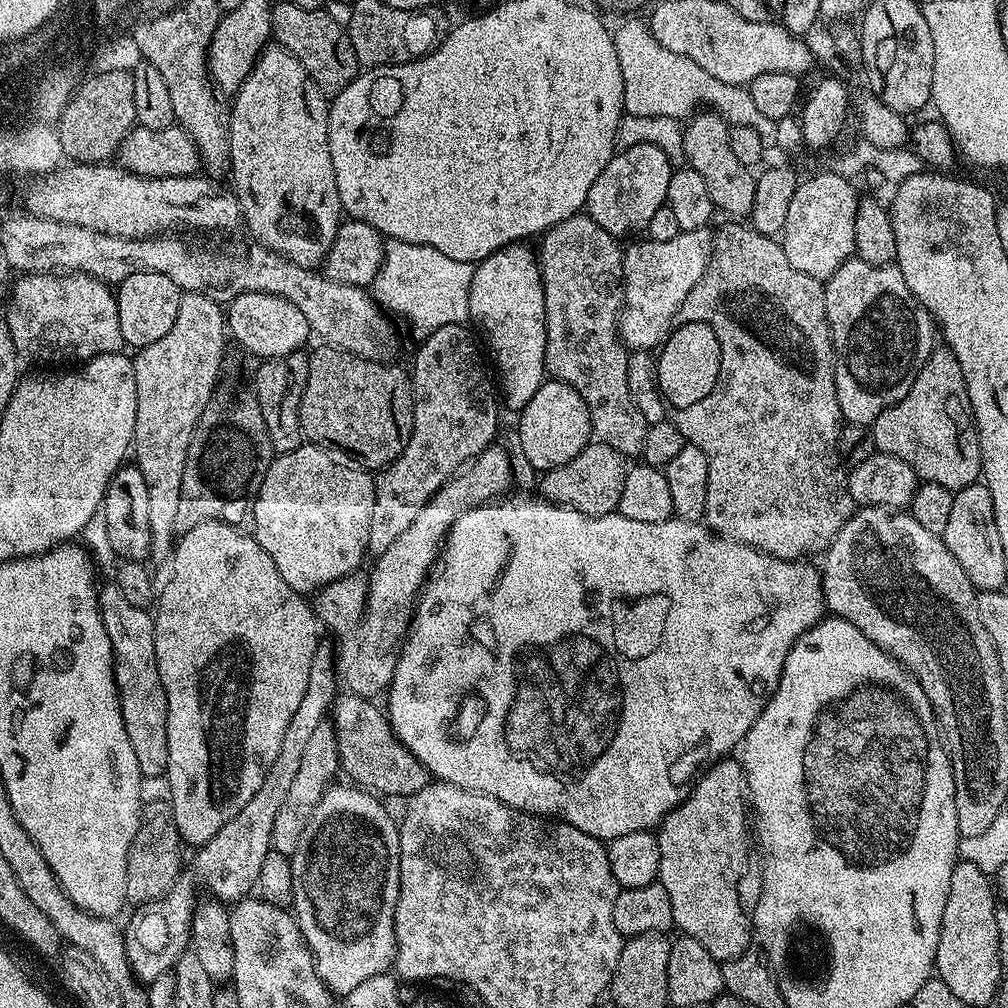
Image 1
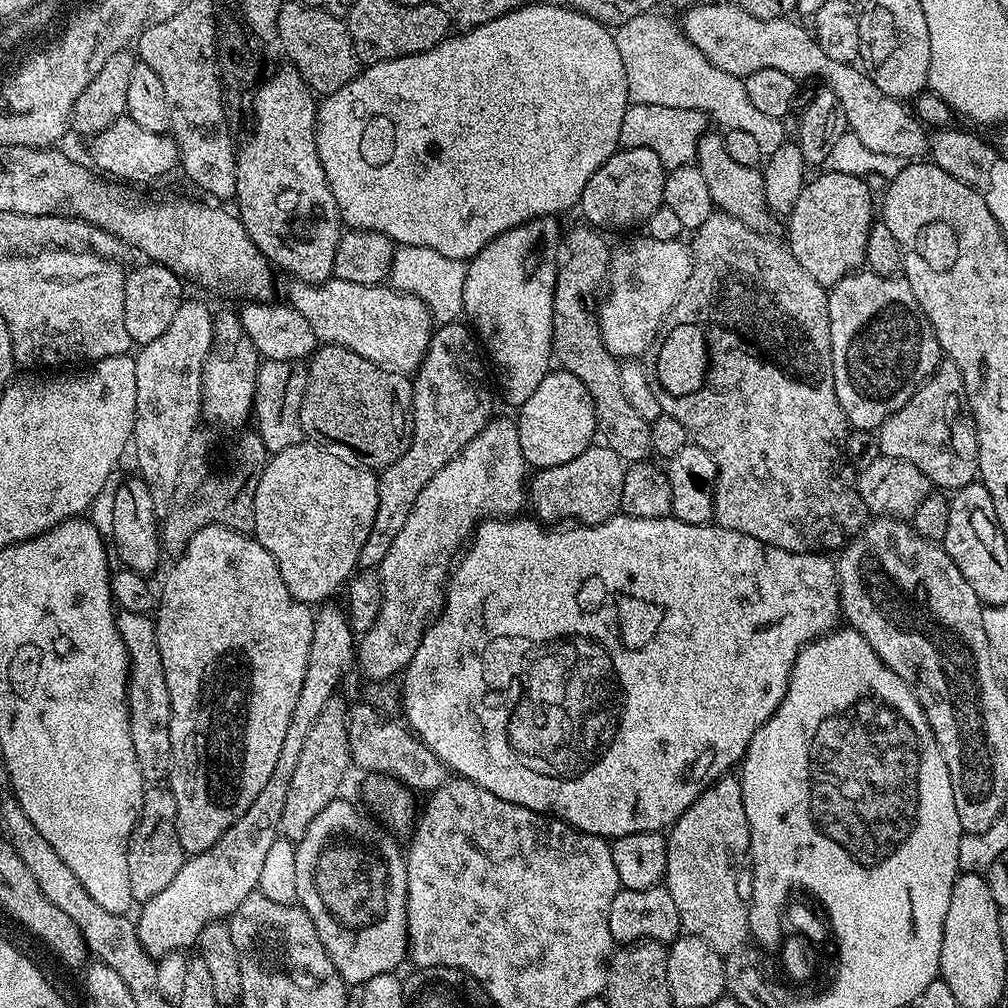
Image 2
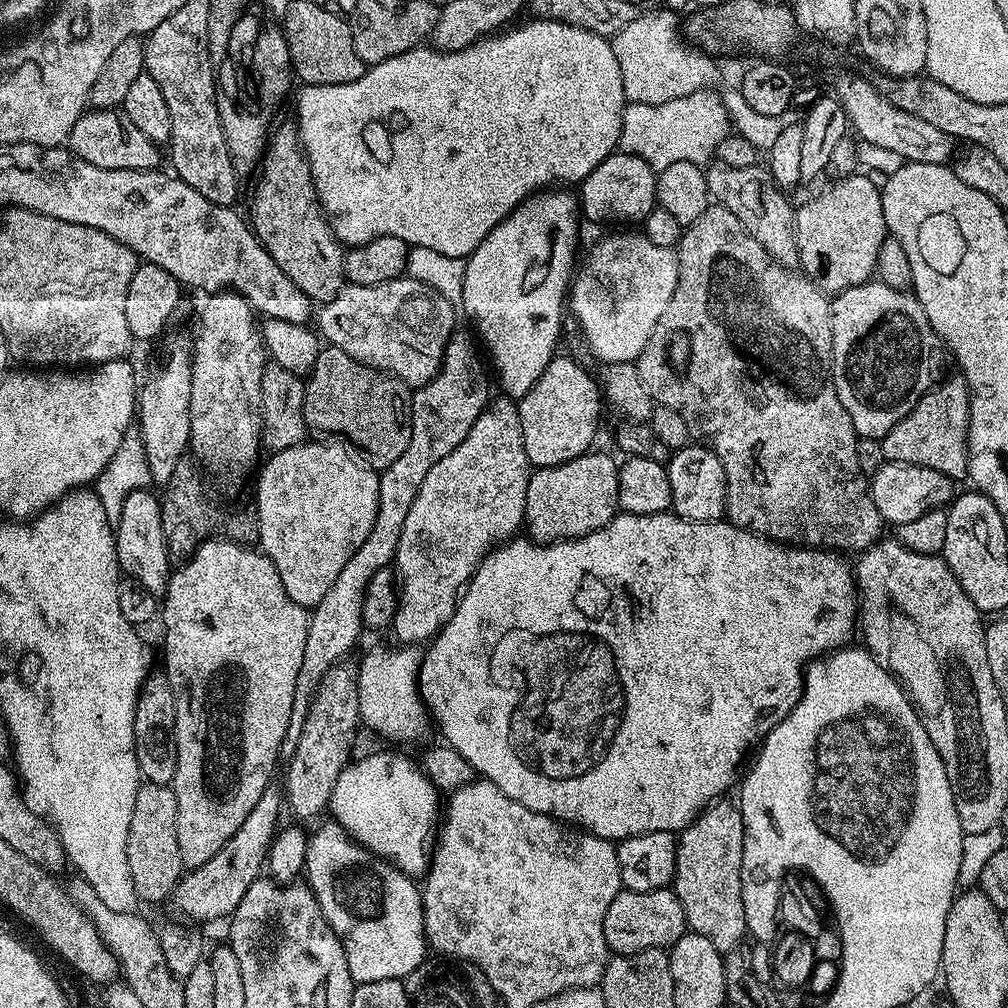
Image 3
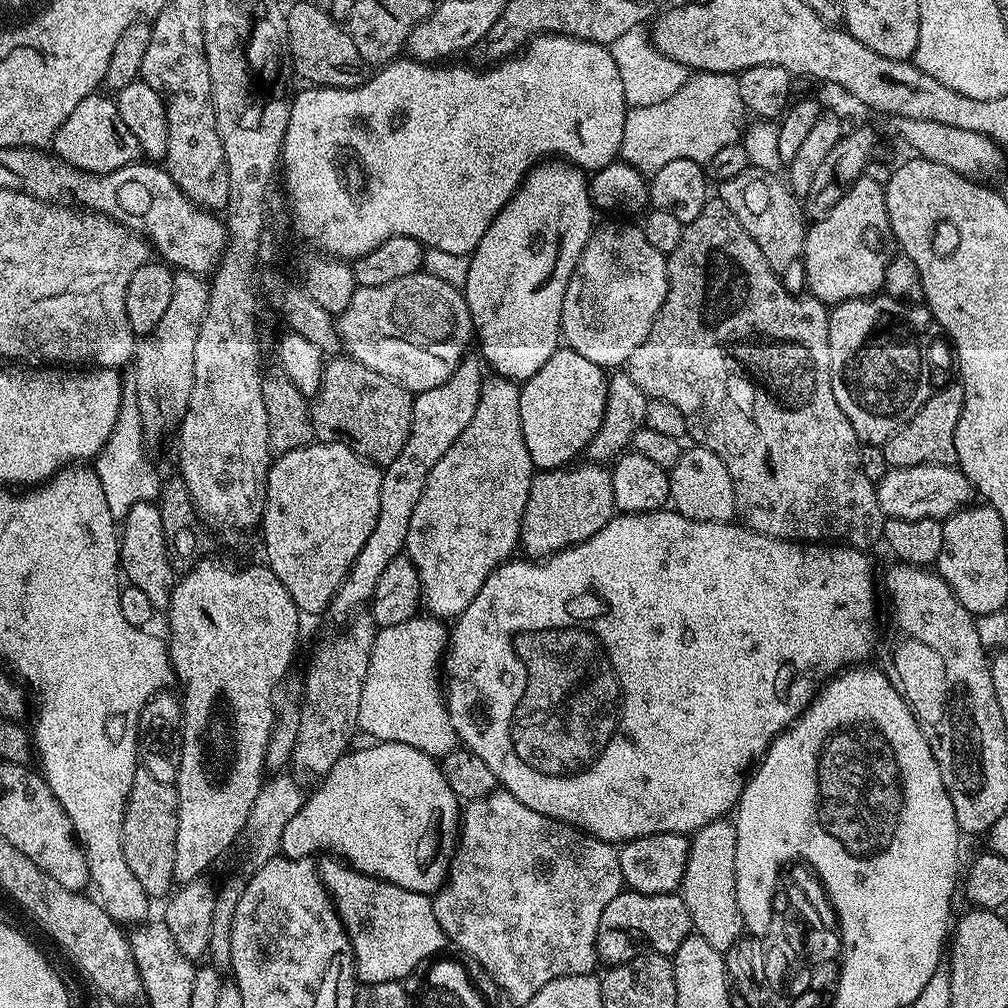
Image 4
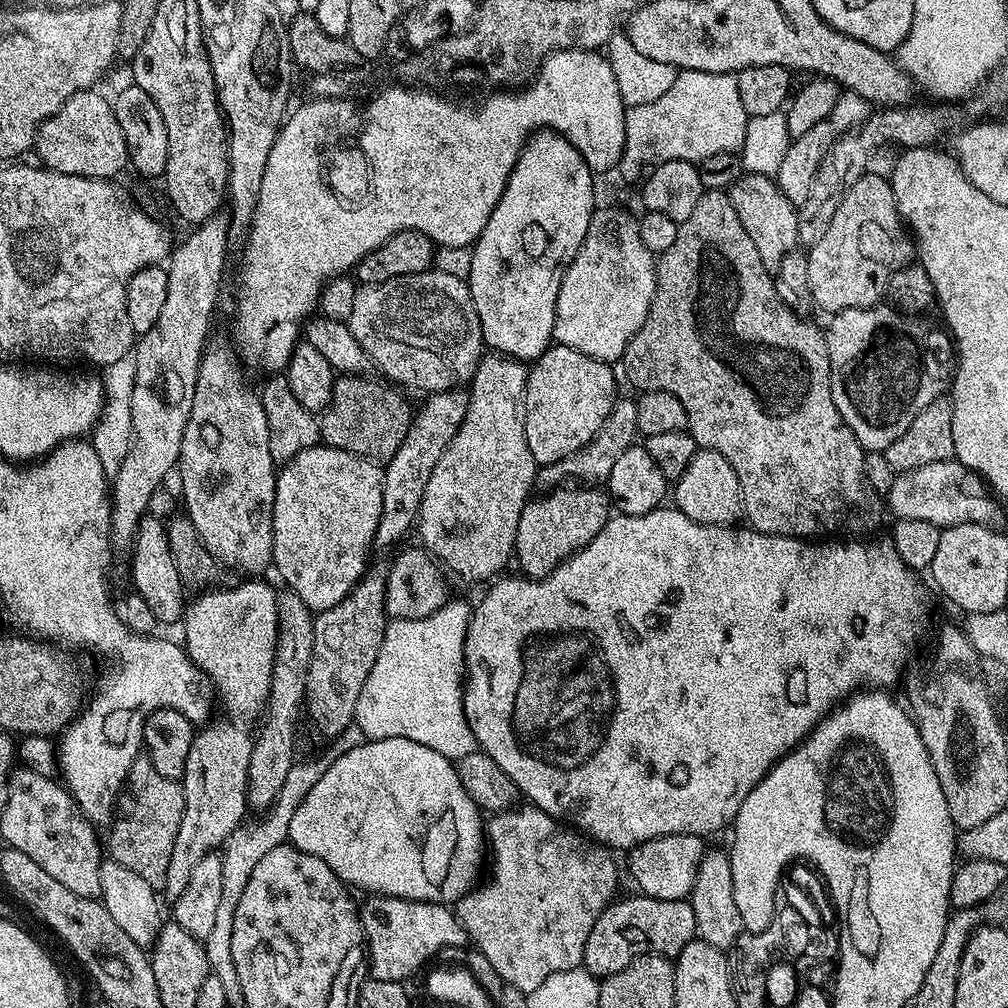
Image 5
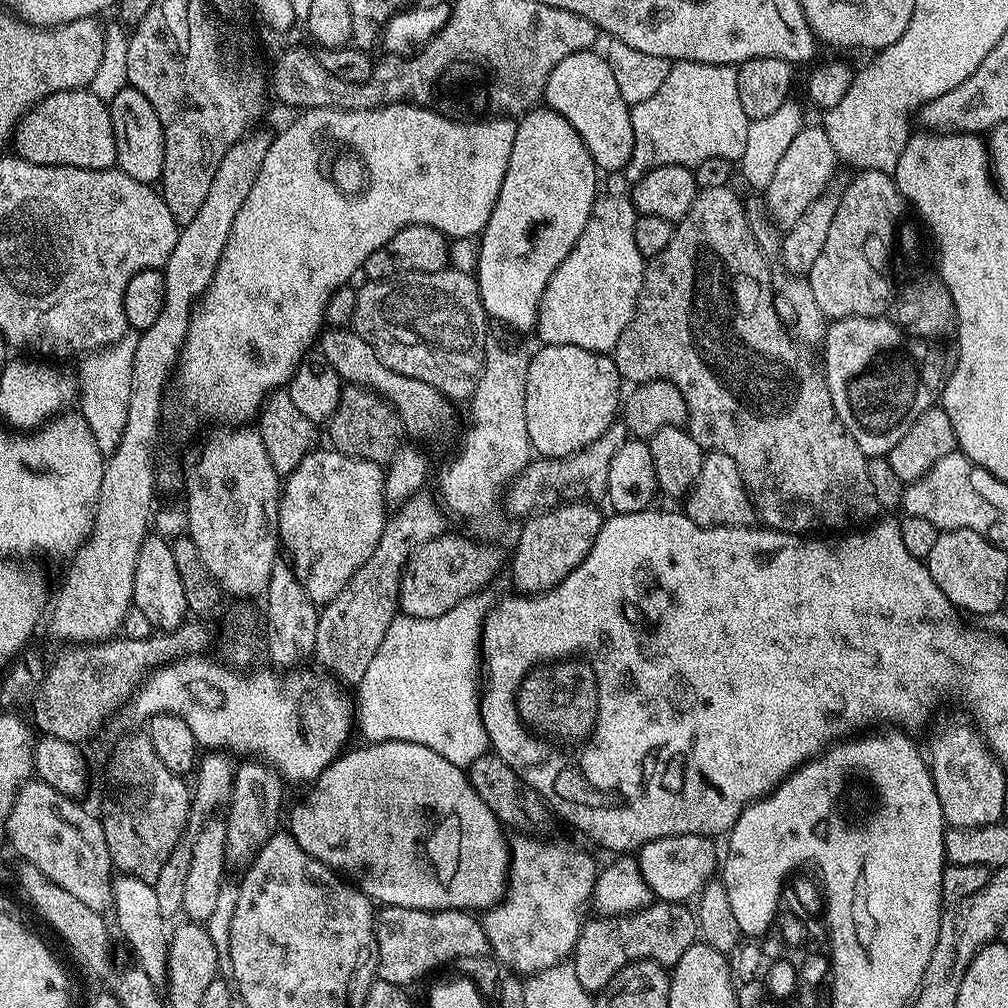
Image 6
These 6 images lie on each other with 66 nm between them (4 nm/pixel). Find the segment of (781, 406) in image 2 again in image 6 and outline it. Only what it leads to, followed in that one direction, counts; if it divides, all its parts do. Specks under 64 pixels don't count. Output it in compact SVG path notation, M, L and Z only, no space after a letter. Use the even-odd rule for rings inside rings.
M714 186L714 190L705 188L697 191L690 210L673 227L672 237L662 250L662 254L651 257L644 269L644 285L640 291L640 297L636 303L636 313L631 322L626 326L622 338L618 338L616 347L610 355L618 366L618 374L621 381L629 385L645 384L655 380L665 380L678 390L682 390L682 398L686 398L686 410L688 411L687 430L698 442L700 447L713 452L730 454L738 466L738 470L744 473L744 485L752 498L752 504L756 508L756 515L769 528L775 528L778 532L795 532L797 534L816 534L821 528L824 534L844 534L849 530L860 530L871 525L881 515L882 509L878 502L878 494L874 494L874 486L870 482L868 473L869 457L854 442L854 438L845 432L844 424L838 418L838 414L832 405L828 381L819 363L811 364L803 356L801 345L797 343L791 332L784 327L780 315L774 310L774 275L768 269L769 257L758 246L754 234L750 230L750 222L746 211L745 201L740 201L740 196L732 186Z

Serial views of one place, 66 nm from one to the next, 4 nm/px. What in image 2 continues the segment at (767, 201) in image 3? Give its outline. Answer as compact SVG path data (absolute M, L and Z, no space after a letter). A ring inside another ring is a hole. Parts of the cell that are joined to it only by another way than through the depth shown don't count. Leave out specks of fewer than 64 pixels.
M709 130L704 133L703 138L698 142L696 159L694 161L700 169L702 179L706 181L706 187L710 189L710 198L713 205L719 211L730 214L741 220L748 228L765 234L771 233L774 213L768 208L766 202L766 190L764 189L764 173L760 168L742 166L726 154L724 137L719 131Z

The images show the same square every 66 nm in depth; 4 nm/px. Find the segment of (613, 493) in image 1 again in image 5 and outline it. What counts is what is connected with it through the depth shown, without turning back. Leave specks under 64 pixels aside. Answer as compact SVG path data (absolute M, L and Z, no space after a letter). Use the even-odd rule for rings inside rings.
M561 486L545 491L541 500L529 499L522 510L522 518L518 518L518 534L516 535L515 563L520 563L519 571L525 577L543 580L564 560L568 560L575 552L581 552L591 540L606 526L610 518L610 500L596 486Z

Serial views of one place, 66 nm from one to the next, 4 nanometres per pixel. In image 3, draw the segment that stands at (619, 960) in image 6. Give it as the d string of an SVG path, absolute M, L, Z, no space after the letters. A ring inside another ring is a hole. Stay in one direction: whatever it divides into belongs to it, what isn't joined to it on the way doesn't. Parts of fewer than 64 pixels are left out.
M671 887L650 890L649 892L620 891L610 902L610 910L606 910L604 933L609 953L617 956L629 956L651 948L671 949L678 938L682 938L688 923L682 910L682 902L678 902Z

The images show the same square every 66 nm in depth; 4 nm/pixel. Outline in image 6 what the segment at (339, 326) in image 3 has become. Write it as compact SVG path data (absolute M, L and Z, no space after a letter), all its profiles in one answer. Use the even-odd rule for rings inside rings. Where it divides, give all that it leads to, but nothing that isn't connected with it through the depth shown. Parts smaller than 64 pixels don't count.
M451 266L445 268L443 272L405 272L403 276L393 276L387 280L364 282L364 285L359 285L356 297L358 298L358 306L354 306L354 318L352 319L351 327L370 346L374 346L374 354L383 364L390 370L394 370L406 378L414 378L415 380L421 380L430 386L434 386L434 390L438 390L444 396L448 397L449 401L467 401L472 397L476 389L478 378L482 374L486 338L490 334L490 327L488 328L488 324L490 325L490 317L482 306L482 298L476 285L475 275L459 272L457 268Z

